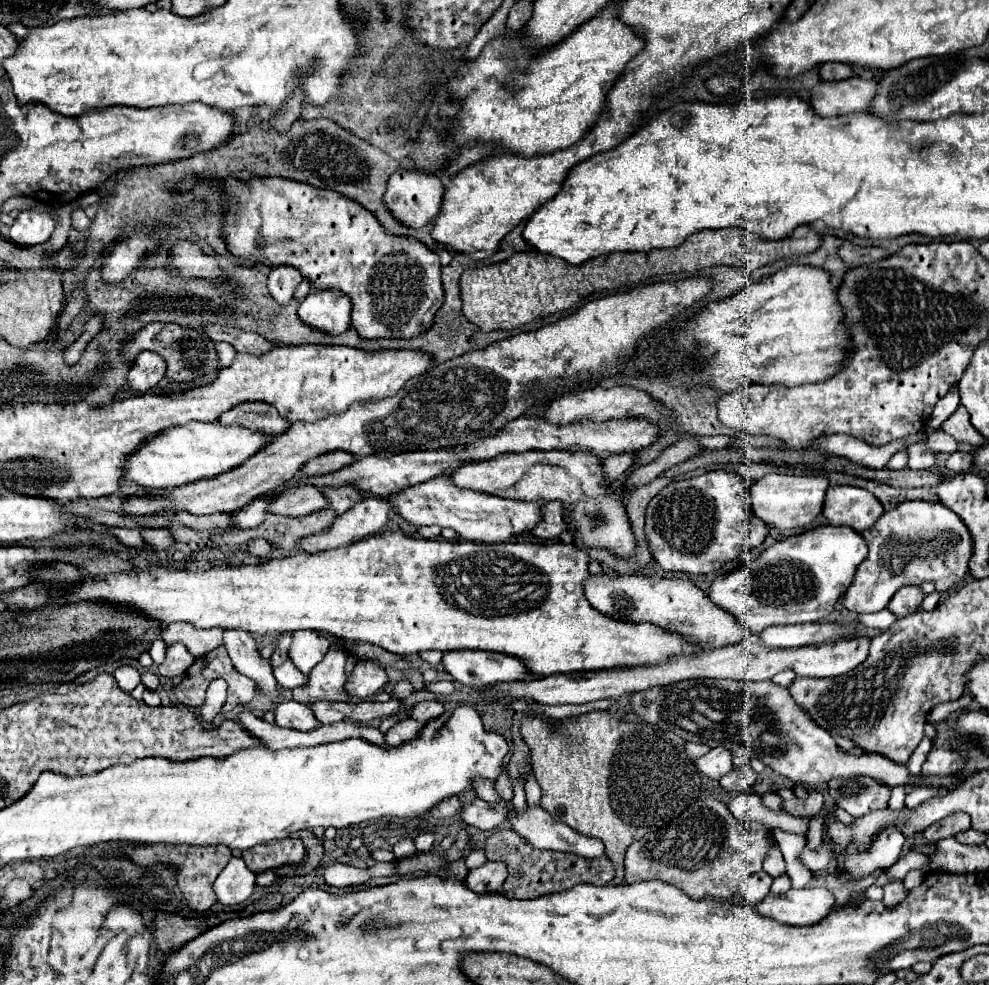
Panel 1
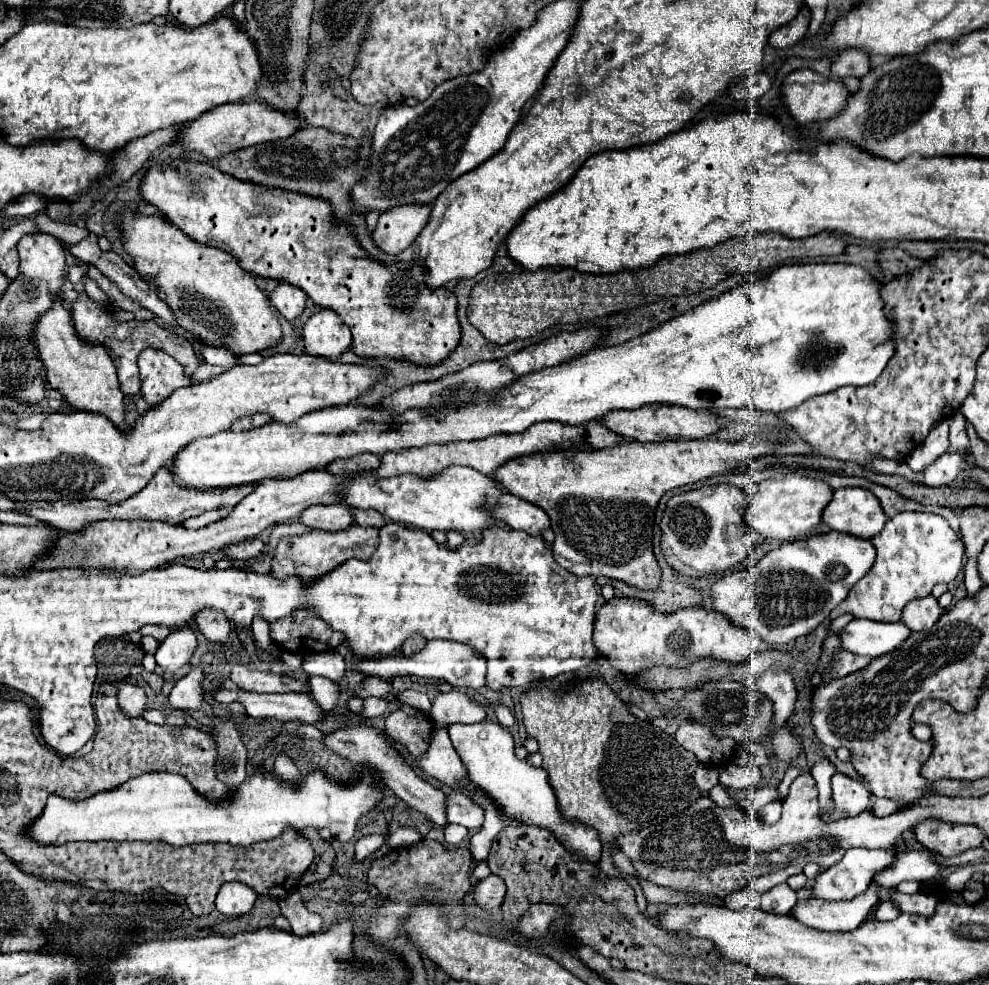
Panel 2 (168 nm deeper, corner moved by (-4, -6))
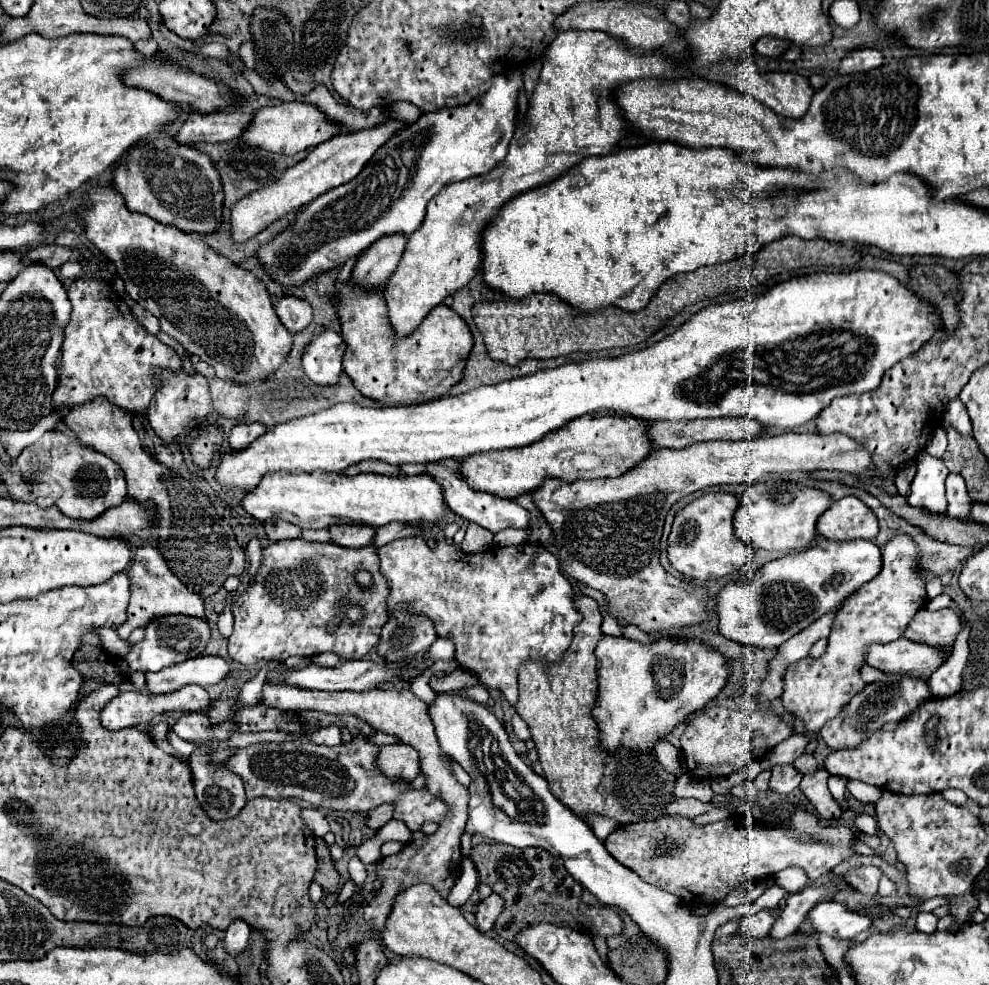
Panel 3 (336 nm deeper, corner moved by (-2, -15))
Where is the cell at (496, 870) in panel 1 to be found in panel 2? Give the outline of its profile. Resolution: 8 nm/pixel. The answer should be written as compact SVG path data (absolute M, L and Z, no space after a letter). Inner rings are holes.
M494 874L484 878L484 880L480 880L474 886L474 900L484 910L500 908L502 900L504 900L504 894L506 894L506 884L498 876L494 876Z

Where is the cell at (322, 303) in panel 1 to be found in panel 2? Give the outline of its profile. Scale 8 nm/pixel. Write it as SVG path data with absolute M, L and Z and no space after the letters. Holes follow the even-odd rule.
M320 308L304 324L302 342L306 354L338 360L350 348L352 334L336 312Z

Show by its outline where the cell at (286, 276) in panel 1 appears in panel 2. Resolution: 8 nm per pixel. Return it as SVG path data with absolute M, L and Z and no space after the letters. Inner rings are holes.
M280 282L280 284L274 288L274 292L270 294L270 300L272 300L272 306L274 306L288 322L294 322L294 320L304 312L308 296L306 296L300 288L296 288L296 286L288 284L288 282Z

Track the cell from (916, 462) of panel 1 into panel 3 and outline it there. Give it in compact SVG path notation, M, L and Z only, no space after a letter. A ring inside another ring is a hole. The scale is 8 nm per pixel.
M950 473L948 479L946 479L946 499L948 499L948 505L950 505L948 515L958 517L958 519L968 519L970 517L972 499L968 497L964 479L958 473Z

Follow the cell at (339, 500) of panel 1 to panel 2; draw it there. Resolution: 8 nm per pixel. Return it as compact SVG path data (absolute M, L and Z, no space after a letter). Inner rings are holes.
M350 508L354 520L360 524L360 526L374 526L374 528L382 528L386 524L386 518L376 512L376 510L360 510L360 508Z

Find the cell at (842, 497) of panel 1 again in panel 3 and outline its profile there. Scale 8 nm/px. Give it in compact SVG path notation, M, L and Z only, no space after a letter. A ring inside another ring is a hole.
M842 497L832 501L830 509L820 515L818 533L832 541L852 541L852 539L876 539L878 519L874 511L864 505L858 497Z

